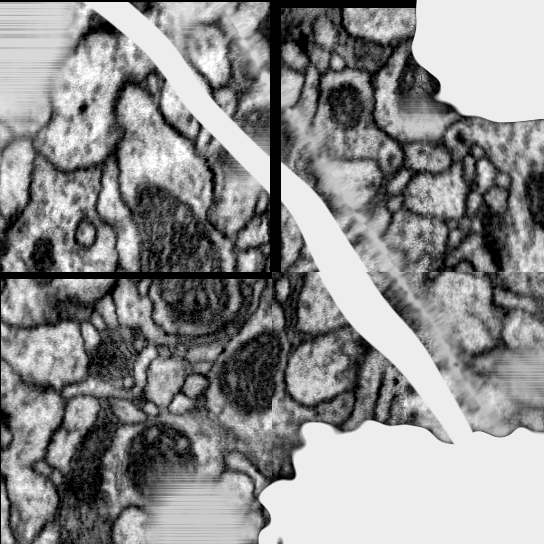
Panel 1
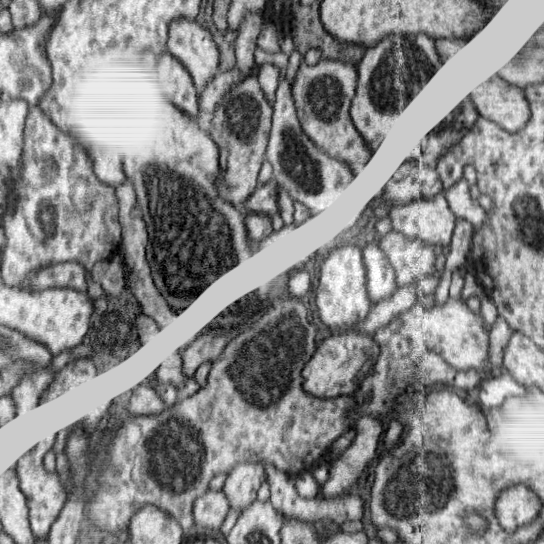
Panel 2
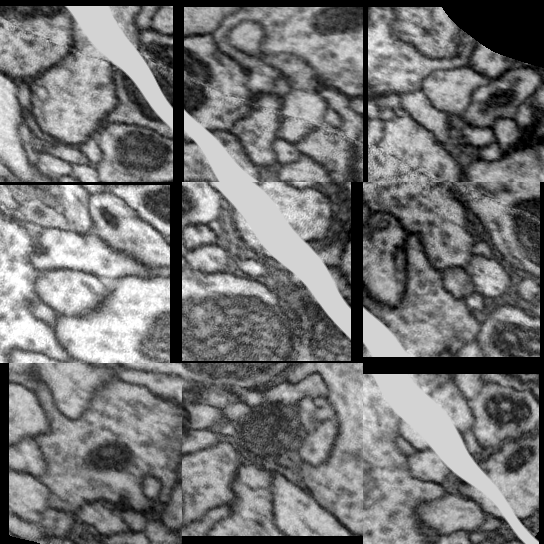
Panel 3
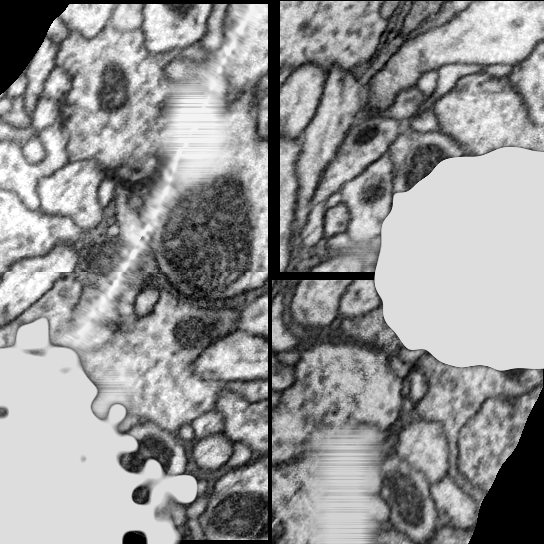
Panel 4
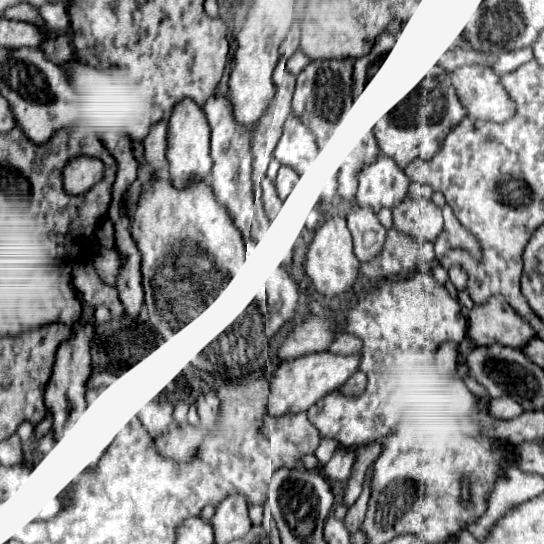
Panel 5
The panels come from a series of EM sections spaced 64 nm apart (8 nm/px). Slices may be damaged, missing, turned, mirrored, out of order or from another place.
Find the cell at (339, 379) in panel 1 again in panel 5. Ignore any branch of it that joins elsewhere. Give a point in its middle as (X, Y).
(302, 384)

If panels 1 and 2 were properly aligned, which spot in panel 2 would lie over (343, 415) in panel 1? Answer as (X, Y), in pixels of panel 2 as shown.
(362, 410)

